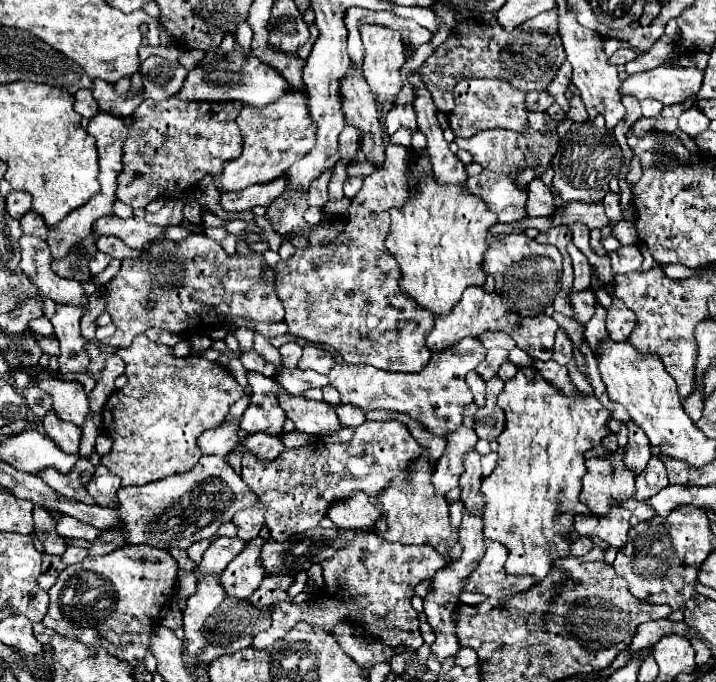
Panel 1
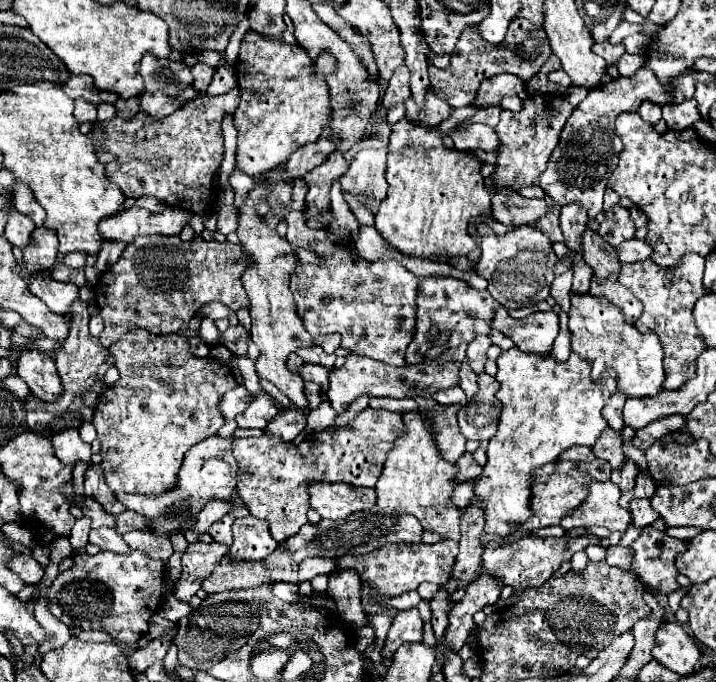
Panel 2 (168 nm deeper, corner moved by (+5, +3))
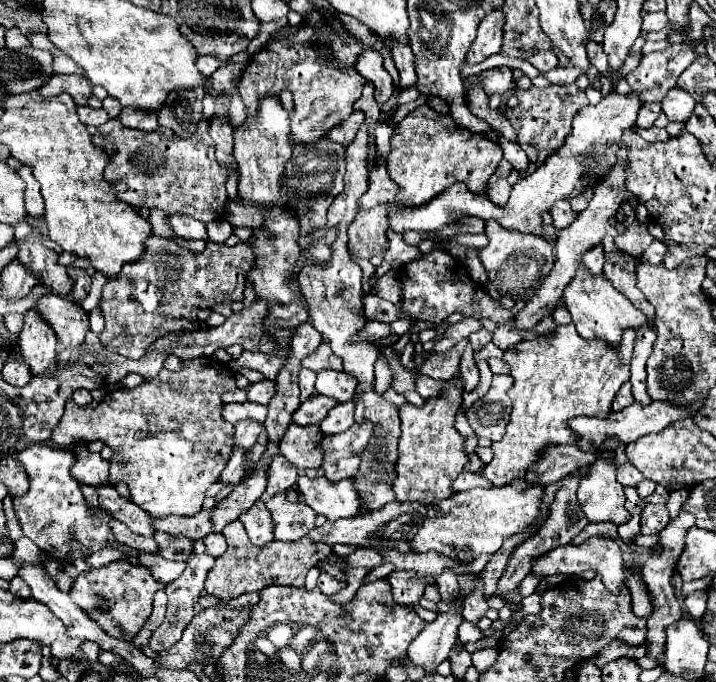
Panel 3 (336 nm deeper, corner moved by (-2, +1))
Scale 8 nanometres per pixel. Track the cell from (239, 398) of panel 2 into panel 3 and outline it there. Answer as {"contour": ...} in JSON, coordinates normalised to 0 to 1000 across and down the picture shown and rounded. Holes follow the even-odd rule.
{"contour":[[[370,556],[370,559],[365,559],[365,562],[353,562],[353,565],[345,570],[345,588],[373,594],[376,585],[381,582],[381,576],[384,576],[381,559],[378,559],[378,556]]]}

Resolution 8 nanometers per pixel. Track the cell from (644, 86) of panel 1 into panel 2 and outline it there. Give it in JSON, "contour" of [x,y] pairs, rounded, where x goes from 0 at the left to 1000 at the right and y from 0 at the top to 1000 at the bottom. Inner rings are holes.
{"contour":[[[891,101],[883,113],[863,113],[860,119],[852,119],[852,122],[844,122],[841,130],[827,130],[821,136],[821,142],[807,151],[807,157],[802,157],[793,180],[788,183],[785,195],[782,195],[782,210],[779,216],[774,218],[768,236],[765,236],[765,245],[763,251],[757,254],[757,260],[751,260],[749,271],[757,274],[757,280],[771,289],[771,295],[777,301],[793,301],[793,298],[810,298],[818,309],[821,309],[821,318],[832,318],[838,309],[841,309],[841,289],[844,289],[844,280],[846,280],[846,265],[852,260],[852,254],[860,248],[863,242],[863,224],[872,218],[872,213],[866,207],[855,207],[855,183],[858,183],[858,174],[866,169],[866,166],[880,166],[880,163],[888,163],[891,154],[897,148],[911,148],[911,151],[919,151],[919,154],[927,154],[939,145],[939,136],[930,136],[927,128],[919,122],[919,116],[913,113],[911,104],[905,101]]]}

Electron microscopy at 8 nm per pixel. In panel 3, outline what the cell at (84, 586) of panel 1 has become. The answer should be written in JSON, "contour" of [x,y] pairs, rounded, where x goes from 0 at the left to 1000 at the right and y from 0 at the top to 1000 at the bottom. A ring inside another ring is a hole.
{"contour":[[[155,823],[152,828],[116,837],[99,864],[99,878],[108,884],[124,908],[130,908],[149,931],[161,937],[186,940],[186,934],[197,925],[203,911],[214,893],[214,872],[230,864],[230,858],[214,849],[211,837],[203,828],[189,828],[183,823]]]}

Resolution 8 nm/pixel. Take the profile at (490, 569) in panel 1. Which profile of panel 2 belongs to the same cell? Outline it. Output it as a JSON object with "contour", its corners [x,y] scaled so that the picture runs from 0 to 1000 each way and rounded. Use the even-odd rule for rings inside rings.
{"contour":[[[810,784],[810,787],[765,787],[765,790],[754,790],[754,787],[732,787],[715,799],[693,799],[693,796],[682,796],[676,811],[673,811],[673,834],[679,840],[693,843],[696,849],[701,849],[707,858],[718,861],[718,867],[732,867],[737,861],[751,861],[757,855],[763,855],[768,849],[768,843],[774,837],[782,834],[785,826],[796,823],[799,814],[804,808],[816,808],[821,799],[838,799],[838,790],[830,784]]]}

